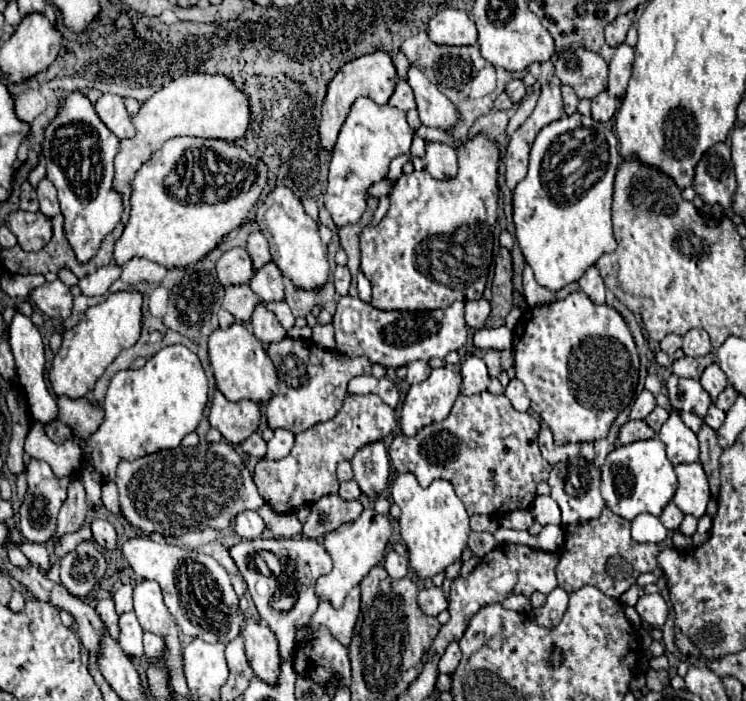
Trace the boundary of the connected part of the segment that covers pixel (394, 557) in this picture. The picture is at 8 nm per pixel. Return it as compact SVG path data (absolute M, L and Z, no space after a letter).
M390 550L384 558L384 568L388 570L388 574L392 578L404 578L408 574L408 560L404 556L400 556L398 552Z

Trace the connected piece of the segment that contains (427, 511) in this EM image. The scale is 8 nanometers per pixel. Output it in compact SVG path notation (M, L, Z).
M400 474L390 488L392 500L402 510L400 534L408 548L410 568L420 578L432 578L444 572L450 564L460 560L462 550L468 544L470 524L464 504L454 494L454 488L446 480L434 480L428 488L422 488L412 474Z

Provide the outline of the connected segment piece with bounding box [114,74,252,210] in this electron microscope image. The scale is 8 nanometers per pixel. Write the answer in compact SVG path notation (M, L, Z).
M184 74L176 80L172 80L170 84L166 84L150 100L146 100L142 104L138 116L132 118L132 124L136 128L136 136L120 142L120 152L118 152L116 162L114 162L114 168L116 168L114 188L124 196L124 208L128 210L128 206L130 206L130 192L132 192L134 174L138 172L138 168L144 162L150 160L150 156L154 152L158 152L162 148L162 144L166 140L176 138L176 136L198 136L198 138L224 138L228 142L234 142L246 134L246 130L250 126L250 114L252 112L250 112L246 94L242 90L238 90L236 84L232 82L232 78L228 78L226 74Z

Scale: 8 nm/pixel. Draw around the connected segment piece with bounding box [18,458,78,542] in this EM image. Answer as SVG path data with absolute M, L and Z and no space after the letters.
M36 458L28 460L28 466L26 466L28 490L26 490L24 500L20 504L20 510L18 510L18 528L26 540L48 542L52 538L52 532L56 528L56 516L60 512L62 502L66 500L66 488L68 488L72 478L78 478L78 472L72 472L70 476L58 478L58 476L54 476L52 468L46 462L36 460Z

